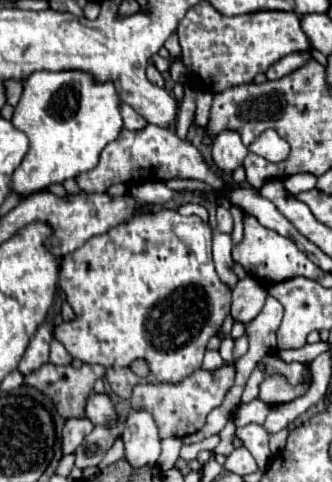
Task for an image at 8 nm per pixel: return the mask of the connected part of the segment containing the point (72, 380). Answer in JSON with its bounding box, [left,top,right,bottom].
[25,363,105,417]

